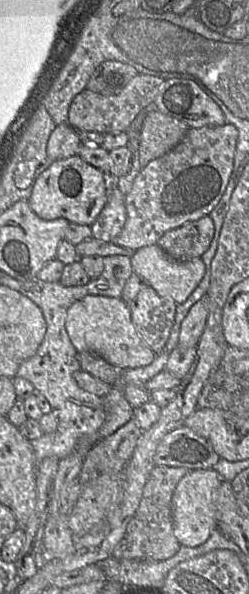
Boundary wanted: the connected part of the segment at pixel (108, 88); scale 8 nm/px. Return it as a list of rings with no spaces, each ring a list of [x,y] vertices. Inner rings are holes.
[[[106,61],[91,75],[87,89],[101,95],[119,93],[139,72],[131,65],[118,61]]]

